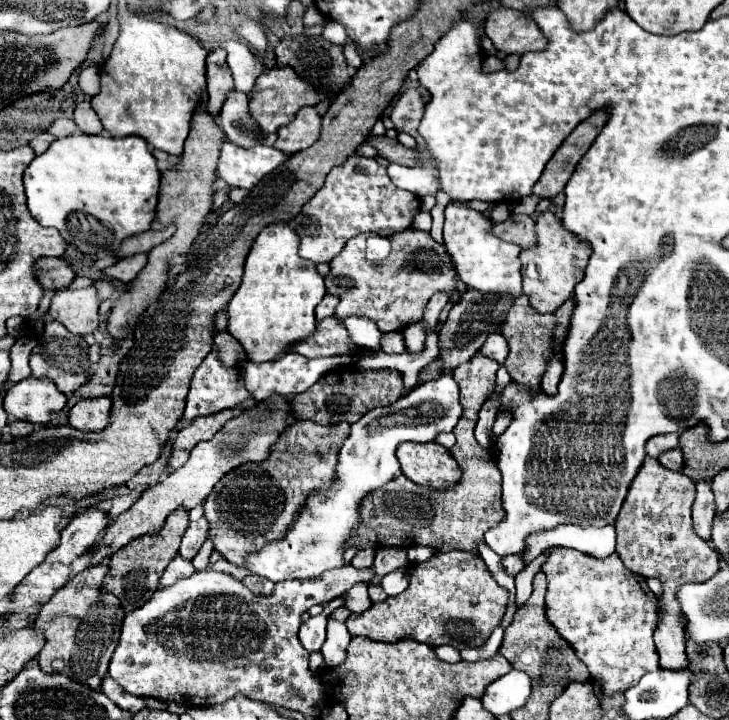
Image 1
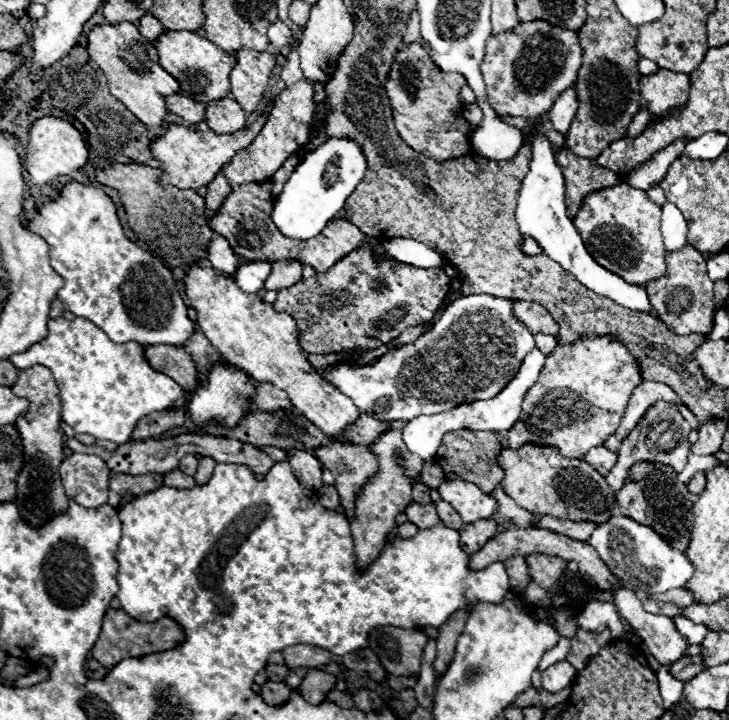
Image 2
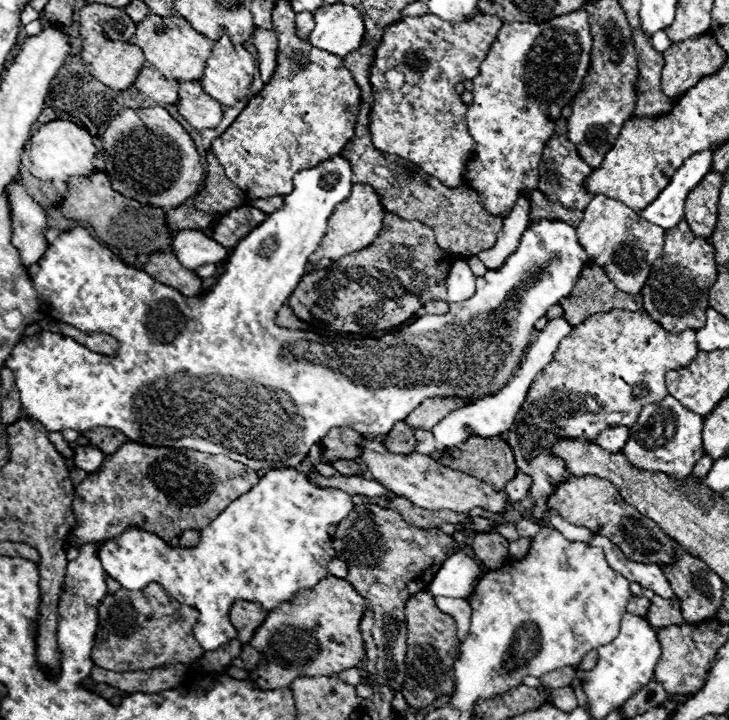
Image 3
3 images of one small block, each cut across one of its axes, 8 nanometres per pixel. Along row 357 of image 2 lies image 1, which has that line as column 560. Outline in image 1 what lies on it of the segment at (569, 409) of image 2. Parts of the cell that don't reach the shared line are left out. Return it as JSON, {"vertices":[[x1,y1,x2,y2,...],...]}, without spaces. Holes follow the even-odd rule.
{"vertices":[[554,548,554,550,550,552,546,564,542,566,542,572,544,572,546,578,548,578,548,594,546,594,546,616,548,616,548,620,550,620,550,622,556,626,556,630,570,642,570,646,574,648,576,656,588,666,590,676,602,686,602,692,604,692,606,696,612,696,612,694,616,694,616,692,624,692,628,686,634,686,644,674,654,672,654,670,660,668,660,666,658,666,658,652,656,652,656,646,654,646,654,640,652,640,652,634,654,634,654,630,656,630,656,626,658,626,658,598,656,598,654,592,646,586,646,578,642,578,640,574,630,572,630,570,622,564,622,560,620,560,620,556,618,556,616,552,610,554,610,556,604,558,604,560,596,560,596,558,588,556,588,554,582,554,582,552,572,550,572,548]]}

